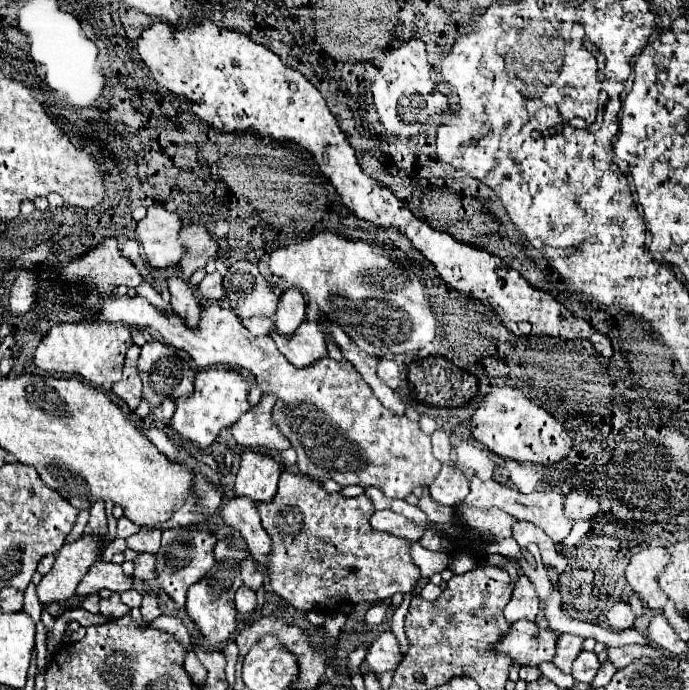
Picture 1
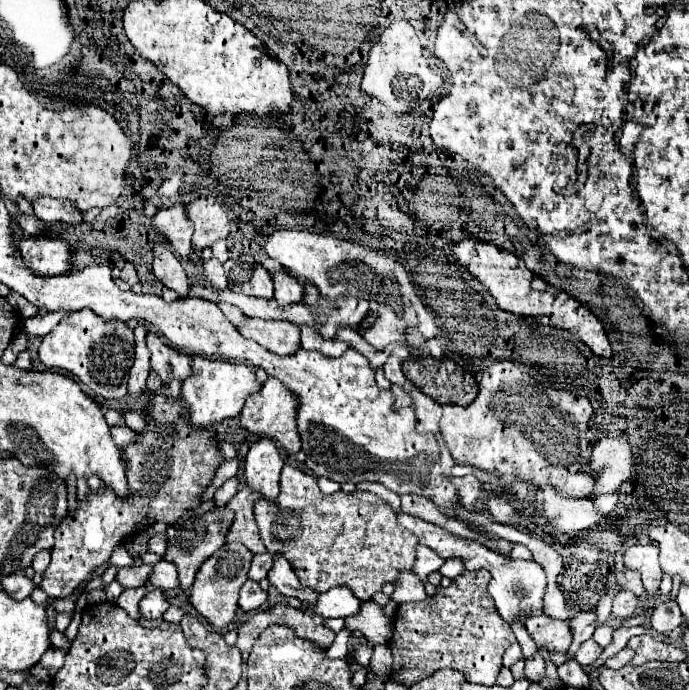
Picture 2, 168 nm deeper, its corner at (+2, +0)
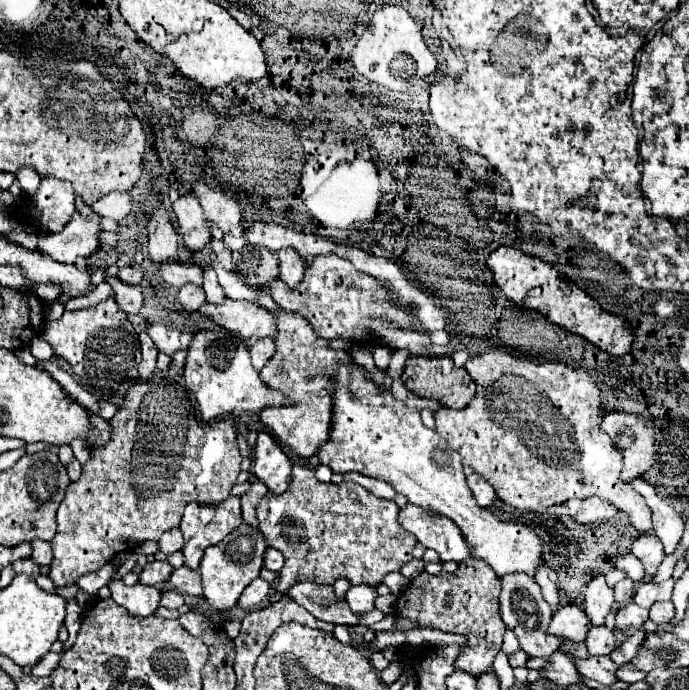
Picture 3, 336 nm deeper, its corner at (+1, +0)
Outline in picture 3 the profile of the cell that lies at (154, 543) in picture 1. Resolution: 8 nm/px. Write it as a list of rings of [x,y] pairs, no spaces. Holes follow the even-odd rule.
[[[170,529],[160,539],[160,551],[164,551],[166,555],[180,551],[182,545],[184,545],[184,537],[182,537],[180,529]]]

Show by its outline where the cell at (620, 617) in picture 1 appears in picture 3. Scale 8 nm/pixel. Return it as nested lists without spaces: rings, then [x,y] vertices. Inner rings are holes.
[[[624,578],[614,587],[614,599],[618,601],[618,603],[633,602],[634,593],[635,586],[629,578]]]

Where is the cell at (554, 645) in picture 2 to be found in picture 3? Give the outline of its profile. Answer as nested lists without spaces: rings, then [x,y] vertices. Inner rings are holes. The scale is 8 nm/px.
[[[566,605],[554,613],[548,633],[556,635],[558,639],[584,641],[588,629],[590,629],[590,617],[586,617],[586,611],[578,605]]]

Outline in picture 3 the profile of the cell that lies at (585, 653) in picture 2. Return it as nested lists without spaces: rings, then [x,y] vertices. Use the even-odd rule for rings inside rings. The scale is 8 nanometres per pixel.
[[[606,625],[590,627],[586,637],[586,649],[590,655],[610,655],[618,647],[618,639],[614,637],[614,631],[610,631]]]

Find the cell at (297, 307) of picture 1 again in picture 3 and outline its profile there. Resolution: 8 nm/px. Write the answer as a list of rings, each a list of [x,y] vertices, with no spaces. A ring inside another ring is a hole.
[[[282,249],[278,251],[280,255],[280,279],[290,285],[296,287],[304,275],[304,261],[294,253],[294,249]]]

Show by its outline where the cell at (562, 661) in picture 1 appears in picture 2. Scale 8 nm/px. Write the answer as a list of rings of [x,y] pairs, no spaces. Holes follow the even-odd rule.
[[[585,611],[585,613],[579,613],[577,617],[573,617],[569,621],[571,633],[573,633],[573,643],[567,651],[567,657],[573,657],[575,651],[579,649],[579,645],[585,643],[587,639],[591,639],[591,635],[595,631],[595,619],[597,619],[597,615],[593,611]]]

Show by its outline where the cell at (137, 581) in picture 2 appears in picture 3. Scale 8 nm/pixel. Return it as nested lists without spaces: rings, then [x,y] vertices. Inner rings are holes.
[[[152,561],[152,563],[146,563],[144,571],[140,573],[140,583],[142,585],[160,585],[164,583],[170,573],[174,571],[174,567],[168,563],[168,561]]]

